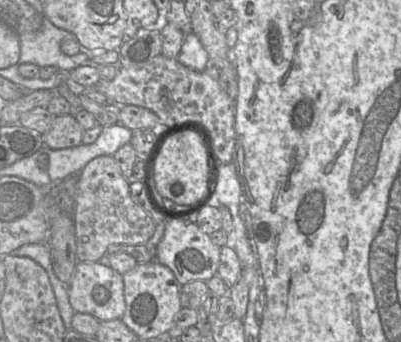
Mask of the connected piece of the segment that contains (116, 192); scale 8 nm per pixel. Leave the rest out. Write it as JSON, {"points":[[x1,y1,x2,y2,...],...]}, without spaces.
{"points":[[112,155,98,156,92,159,78,174,73,221,78,262,99,262,107,255,107,249,110,245,146,243,153,236,156,227,151,215,132,199,130,181,123,176,118,163]]}

